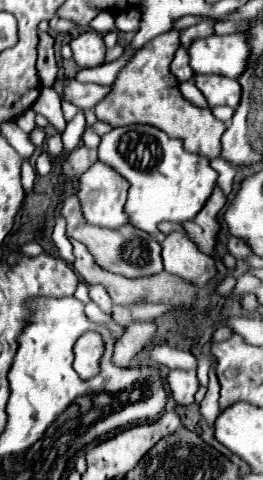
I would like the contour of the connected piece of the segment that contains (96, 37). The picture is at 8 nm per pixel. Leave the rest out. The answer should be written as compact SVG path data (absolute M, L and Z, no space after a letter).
M88 30L88 32L82 32L80 36L76 36L70 42L70 48L72 48L72 54L74 54L72 56L74 62L80 68L100 66L102 60L104 60L104 52L106 52L102 34L94 32L94 30Z

